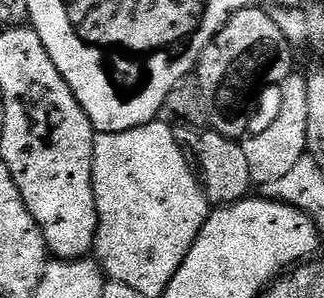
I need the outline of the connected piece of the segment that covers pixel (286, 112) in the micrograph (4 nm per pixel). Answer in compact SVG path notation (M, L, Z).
M301 73L289 74L280 83L282 99L278 102L278 111L274 119L259 134L251 133L242 142L244 157L248 160L248 172L251 183L266 182L273 184L291 170L296 160L307 157L306 141L308 140L308 84Z

